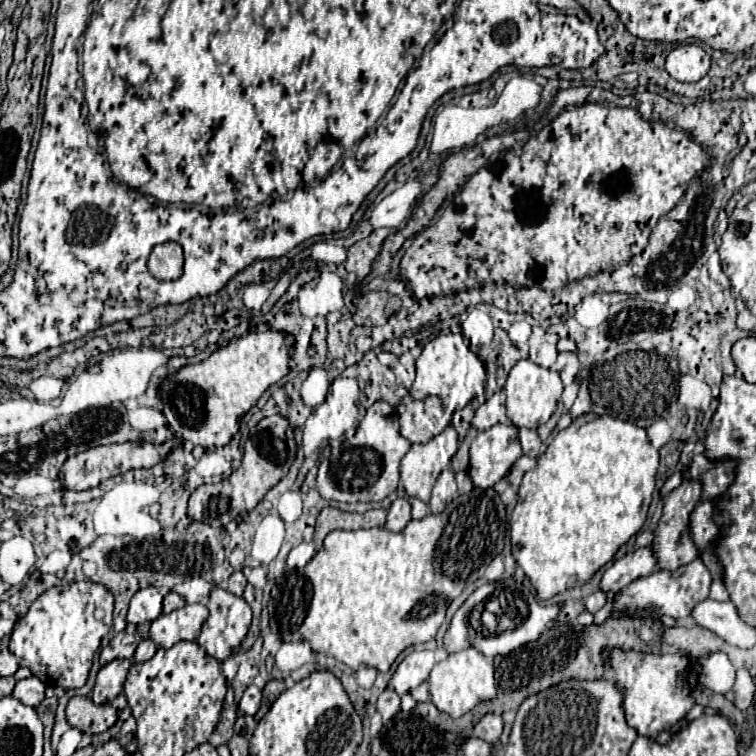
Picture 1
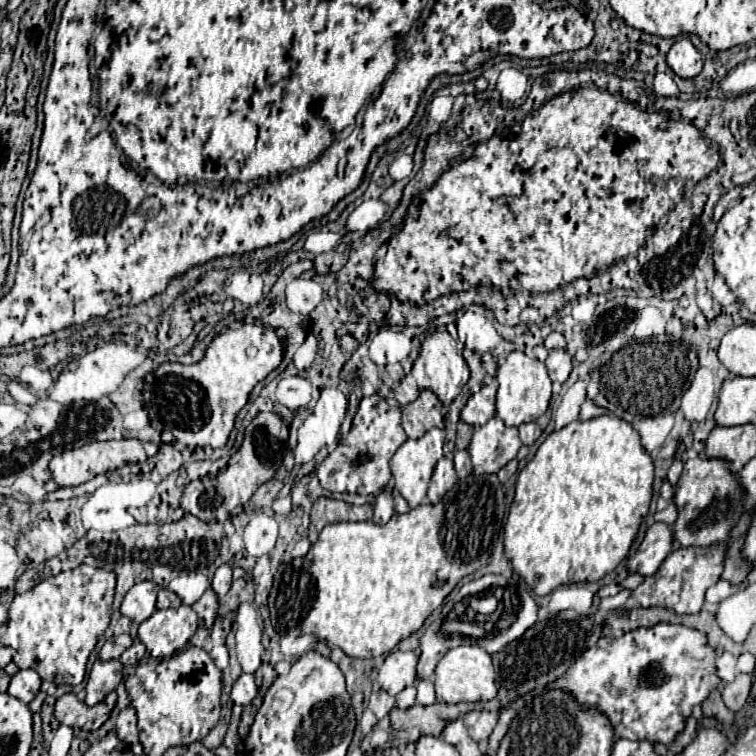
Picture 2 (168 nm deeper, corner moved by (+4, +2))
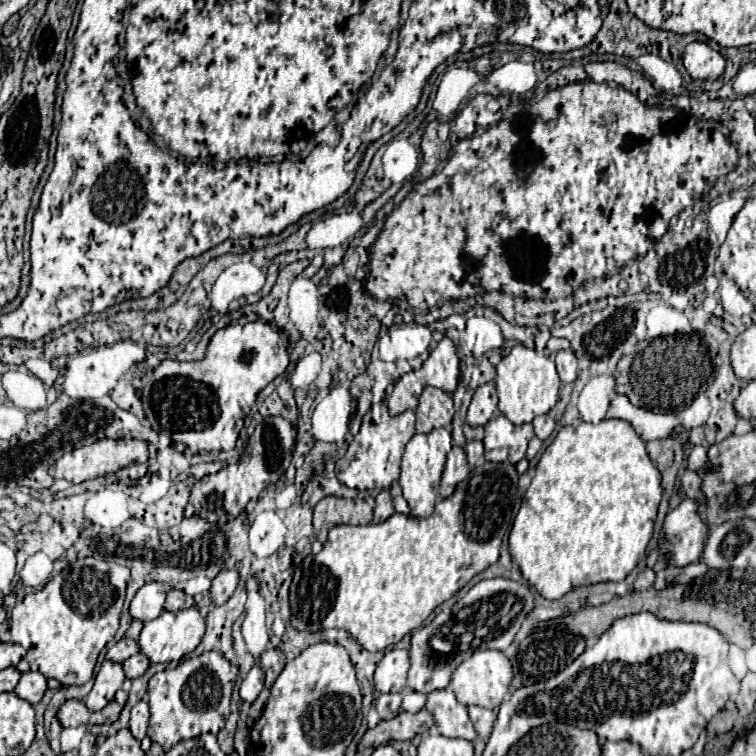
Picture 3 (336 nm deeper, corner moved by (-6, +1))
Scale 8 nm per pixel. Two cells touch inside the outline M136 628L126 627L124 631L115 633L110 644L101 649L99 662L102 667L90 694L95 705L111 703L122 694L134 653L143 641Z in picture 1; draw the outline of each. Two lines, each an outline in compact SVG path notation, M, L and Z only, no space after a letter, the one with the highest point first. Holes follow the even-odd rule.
M126 627L124 631L115 633L111 638L110 644L101 649L99 655L101 666L107 665L107 663L114 661L114 659L133 661L134 653L140 642L143 641L136 628Z
M114 659L100 668L90 694L95 705L111 703L118 695L122 694L131 662L126 659Z

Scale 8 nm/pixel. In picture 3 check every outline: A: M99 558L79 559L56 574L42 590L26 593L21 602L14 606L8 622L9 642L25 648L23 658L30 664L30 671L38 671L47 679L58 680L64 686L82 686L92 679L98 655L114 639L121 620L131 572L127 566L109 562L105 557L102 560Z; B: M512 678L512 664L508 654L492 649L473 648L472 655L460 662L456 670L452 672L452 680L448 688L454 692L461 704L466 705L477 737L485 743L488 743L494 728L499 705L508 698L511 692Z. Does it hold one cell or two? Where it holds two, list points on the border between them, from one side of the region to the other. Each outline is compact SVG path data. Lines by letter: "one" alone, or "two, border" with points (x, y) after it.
A: one
B: two, border (466, 706), (479, 705), (496, 710)

